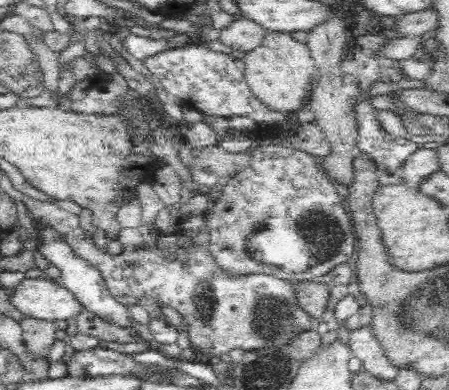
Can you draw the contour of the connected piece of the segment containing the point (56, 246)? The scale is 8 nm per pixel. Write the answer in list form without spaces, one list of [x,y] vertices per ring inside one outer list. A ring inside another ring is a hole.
[[[41,231],[41,247],[39,252],[49,261],[53,263],[61,271],[59,283],[68,289],[73,297],[82,307],[85,307],[105,318],[111,320],[121,326],[131,327],[133,322],[129,319],[129,314],[125,305],[118,302],[108,291],[105,278],[100,271],[91,267],[91,265],[83,259],[78,259],[69,245],[61,243],[54,233]]]

